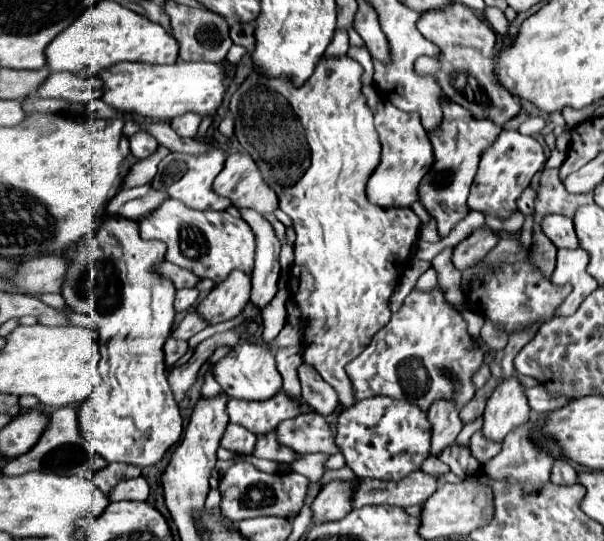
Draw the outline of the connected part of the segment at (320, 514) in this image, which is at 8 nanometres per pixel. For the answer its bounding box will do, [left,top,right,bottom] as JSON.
[311,481,355,523]

